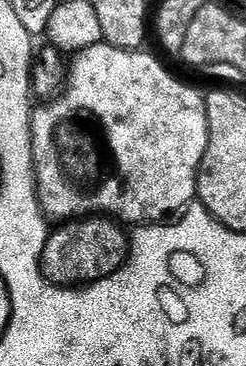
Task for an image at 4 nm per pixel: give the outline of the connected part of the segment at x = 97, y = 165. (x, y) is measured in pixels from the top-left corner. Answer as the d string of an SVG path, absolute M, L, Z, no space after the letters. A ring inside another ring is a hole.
M103 43L92 46L75 54L70 72L66 78L66 88L51 103L35 110L32 115L32 154L36 164L36 190L40 196L40 208L49 218L78 219L83 215L111 215L121 222L160 223L179 214L185 207L193 204L196 197L196 176L206 151L208 142L208 116L204 106L205 94L191 89L184 81L179 81L162 62L151 57L148 51L119 49Z

